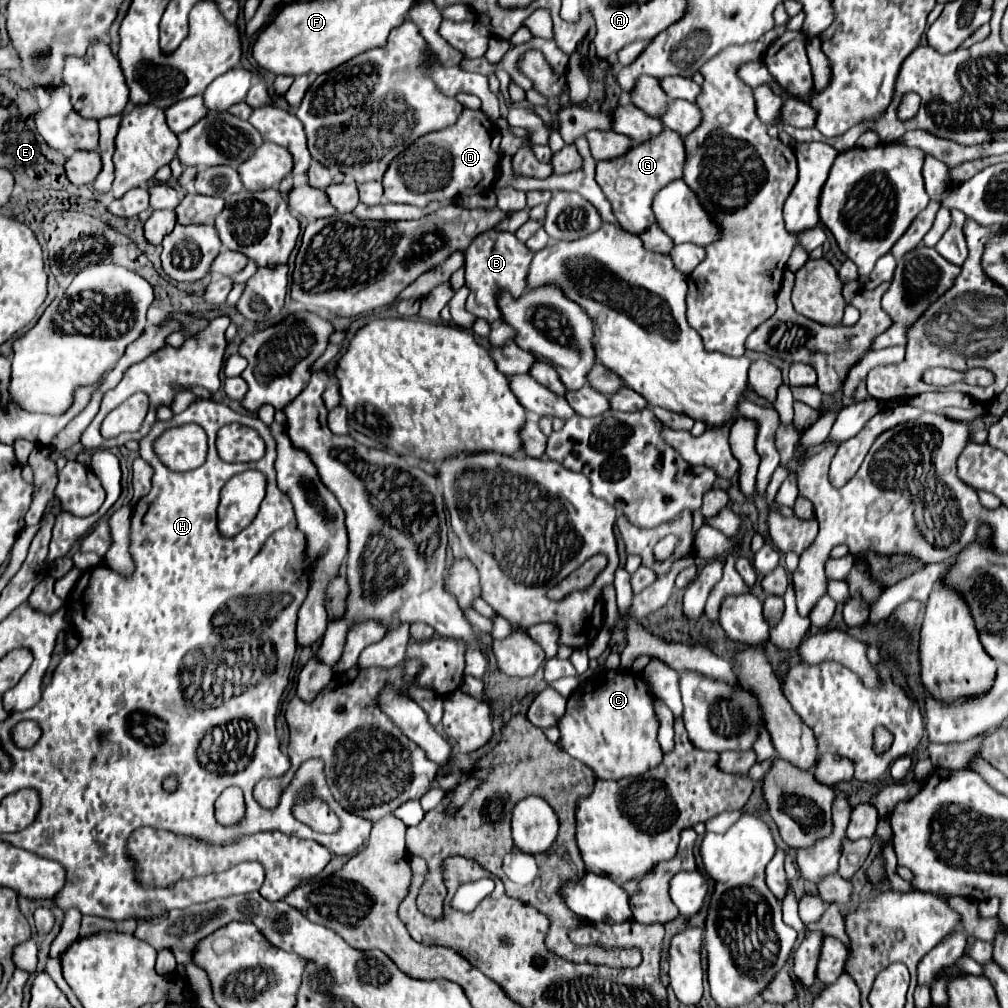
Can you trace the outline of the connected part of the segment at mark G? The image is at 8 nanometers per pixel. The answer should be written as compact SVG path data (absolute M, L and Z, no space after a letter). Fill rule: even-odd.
M662 129L662 135L656 135L654 139L648 139L646 143L634 145L626 155L618 159L598 161L596 163L596 181L600 189L604 191L606 199L612 203L612 213L618 219L620 227L632 235L644 233L654 223L654 213L650 209L652 197L670 181L682 177L682 165L684 165L684 145L682 137L672 129ZM628 179L634 183L632 191L622 195L616 191L616 181Z

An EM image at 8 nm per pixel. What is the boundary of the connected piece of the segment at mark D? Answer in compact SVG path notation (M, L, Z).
M464 109L454 127L422 135L422 139L416 139L406 151L402 151L402 155L392 159L382 177L384 199L424 209L434 201L486 193L490 191L490 185L494 185L501 159L500 142L501 133L496 123L492 123L482 111Z

